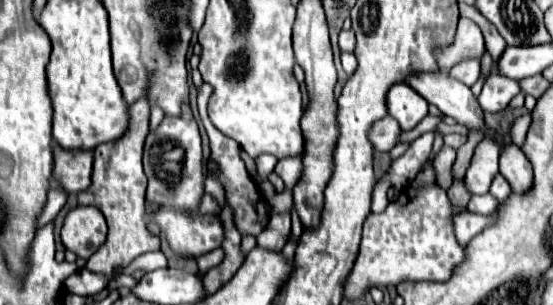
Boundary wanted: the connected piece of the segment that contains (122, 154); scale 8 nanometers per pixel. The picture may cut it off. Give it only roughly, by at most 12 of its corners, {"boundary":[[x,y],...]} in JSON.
{"boundary":[[147,100],[131,106],[131,130],[99,144],[93,186],[77,204],[107,218],[107,242],[87,270],[119,276],[159,250],[143,216]]}

